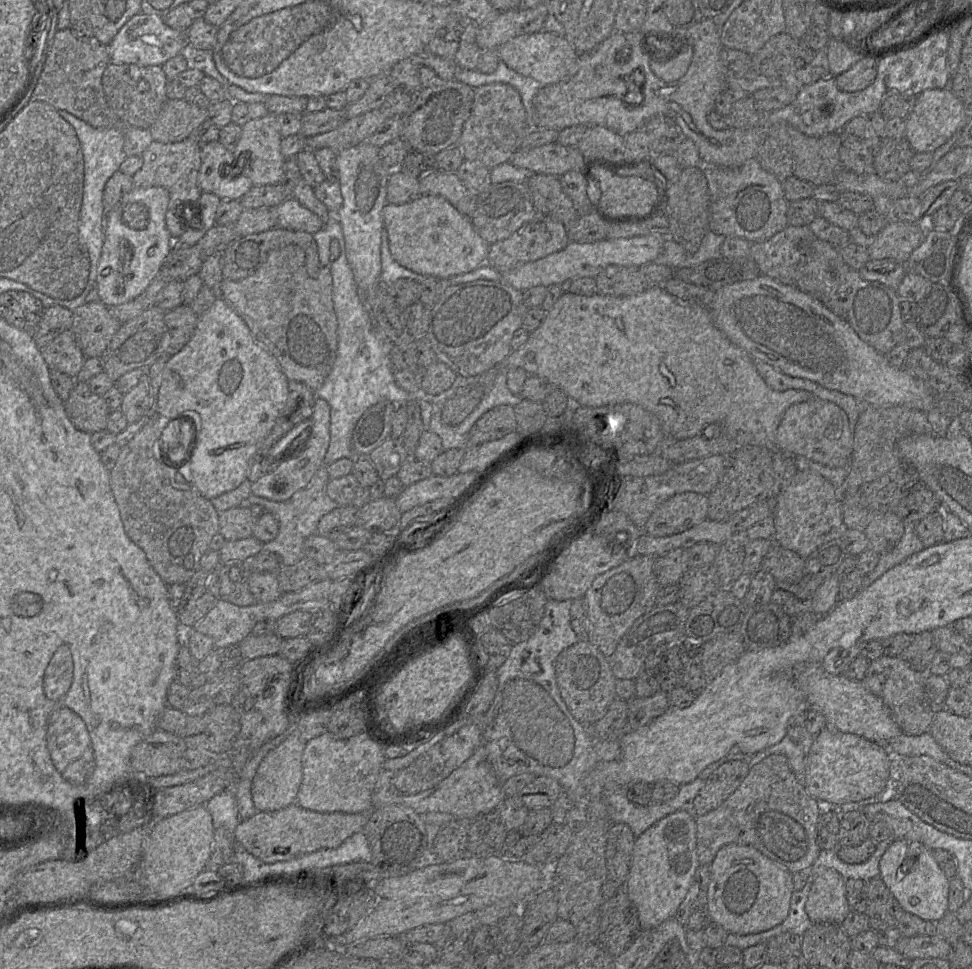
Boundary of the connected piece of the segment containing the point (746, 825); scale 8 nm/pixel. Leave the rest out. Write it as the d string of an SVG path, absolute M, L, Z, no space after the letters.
M769 755L751 766L740 786L719 807L696 817L699 863L711 866L723 846L738 844L754 847L792 874L809 871L821 852L818 821L824 808L807 792L784 755Z

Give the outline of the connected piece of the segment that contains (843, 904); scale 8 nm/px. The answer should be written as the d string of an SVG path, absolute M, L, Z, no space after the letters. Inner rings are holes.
M834 869L813 877L806 902L806 913L814 924L839 924L851 912L846 897L846 880Z

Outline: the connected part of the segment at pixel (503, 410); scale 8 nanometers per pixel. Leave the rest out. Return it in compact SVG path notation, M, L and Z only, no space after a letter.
M497 405L484 413L469 433L469 446L501 438L517 429L514 406Z

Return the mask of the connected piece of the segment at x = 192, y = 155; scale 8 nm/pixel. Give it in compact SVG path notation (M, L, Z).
M191 137L180 142L162 143L152 141L143 151L141 168L132 176L134 187L160 186L168 190L170 201L165 215L166 226L174 242L185 229L183 214L189 202L198 202L202 190L198 185L198 173L201 166L201 145Z

